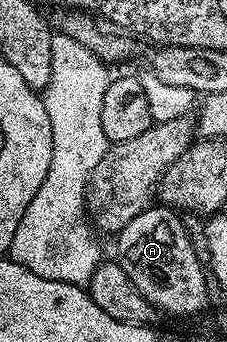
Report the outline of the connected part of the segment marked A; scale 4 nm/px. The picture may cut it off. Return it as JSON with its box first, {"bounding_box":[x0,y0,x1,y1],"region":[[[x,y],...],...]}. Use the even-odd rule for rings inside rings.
{"bounding_box":[116,207,209,317],"region":[[[150,207],[143,210],[123,231],[116,234],[117,241],[116,260],[127,271],[131,283],[139,287],[139,291],[155,308],[162,314],[174,313],[177,317],[189,317],[192,313],[197,313],[201,308],[209,305],[207,295],[206,266],[201,264],[201,260],[195,255],[195,247],[191,247],[191,239],[183,227],[180,216],[168,207]]]}

